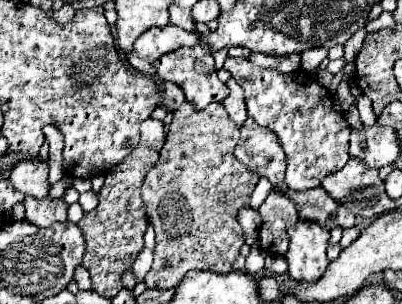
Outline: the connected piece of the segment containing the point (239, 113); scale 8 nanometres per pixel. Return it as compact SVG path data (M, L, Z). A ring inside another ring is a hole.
M232 78L228 80L228 88L230 88L230 94L226 96L226 100L224 100L222 104L224 104L226 112L230 114L230 118L232 118L238 126L242 126L242 124L246 122L246 118L248 118L246 104L244 104L244 90L242 90L242 86L238 86Z

